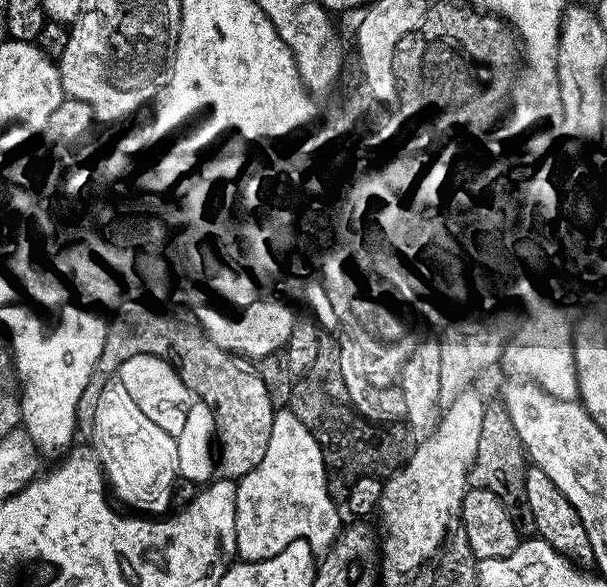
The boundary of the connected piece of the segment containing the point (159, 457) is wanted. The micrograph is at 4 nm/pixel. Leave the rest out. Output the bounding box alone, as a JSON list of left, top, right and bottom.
[89,380,180,516]

